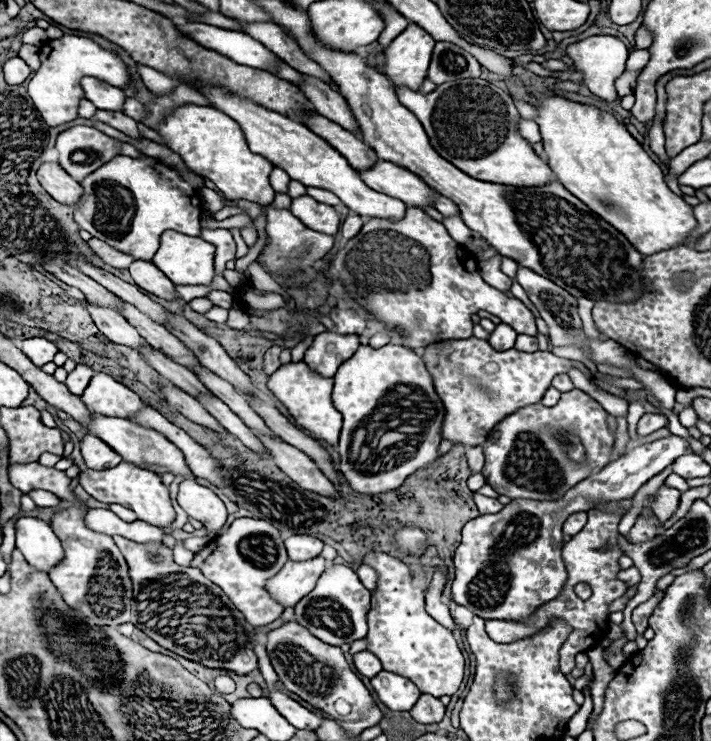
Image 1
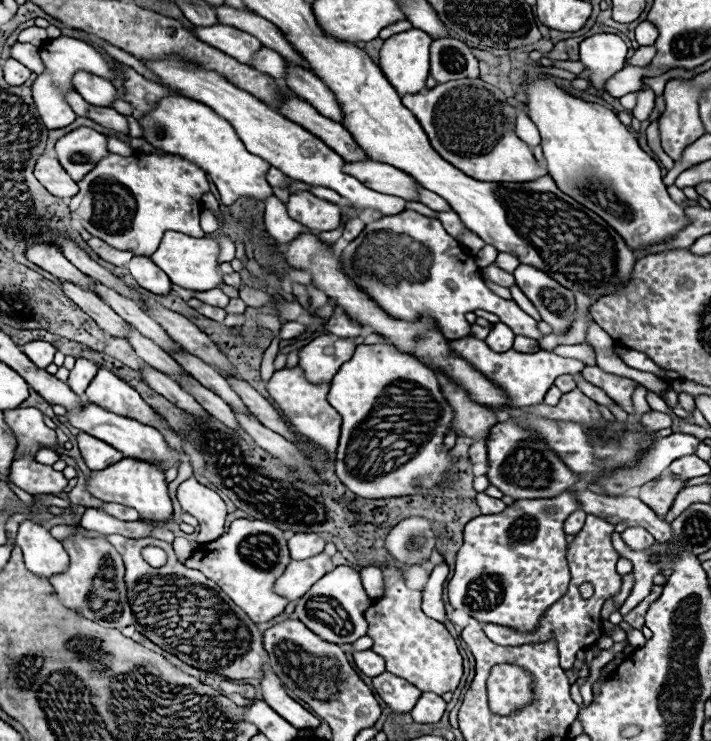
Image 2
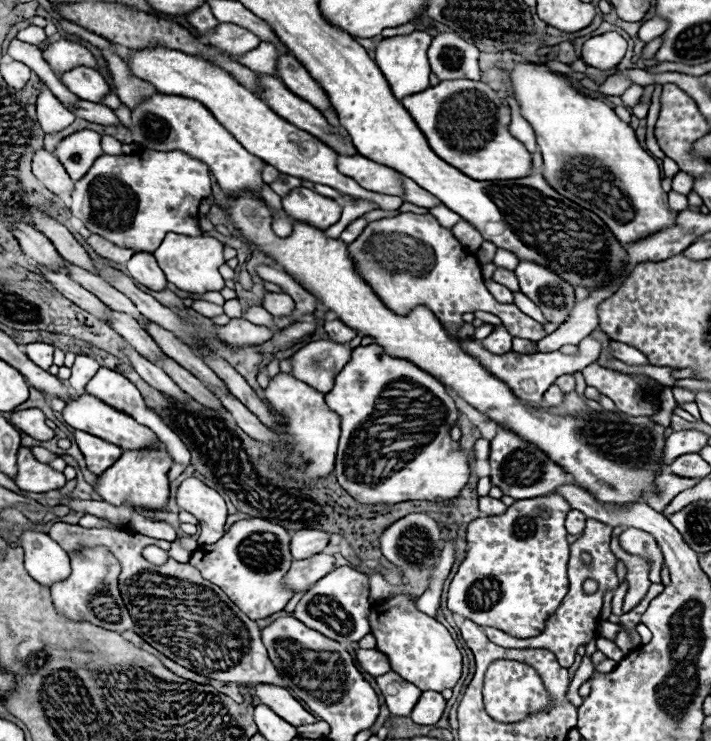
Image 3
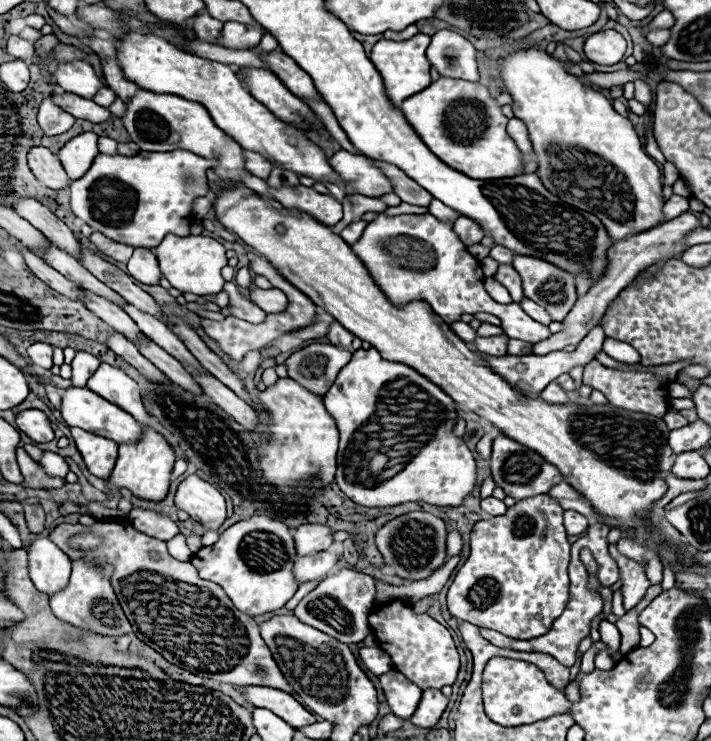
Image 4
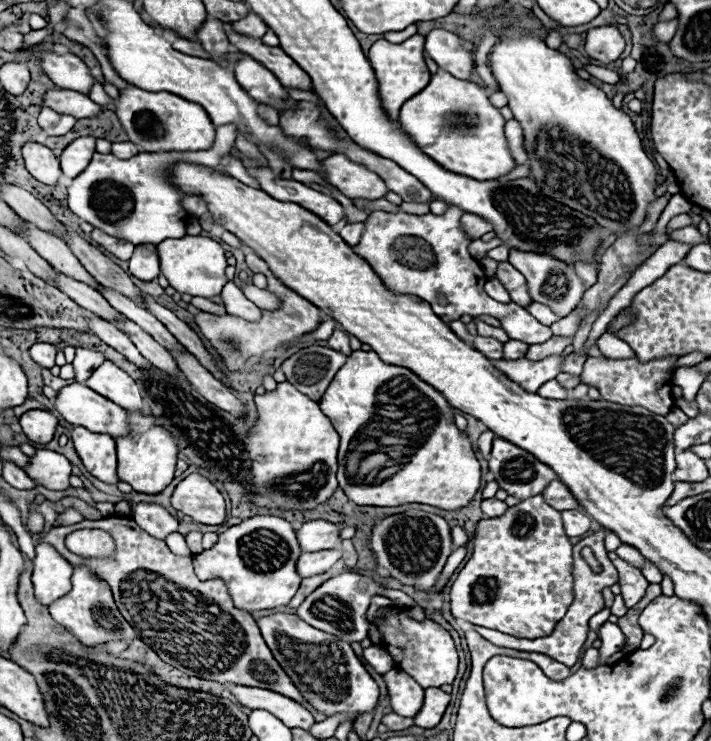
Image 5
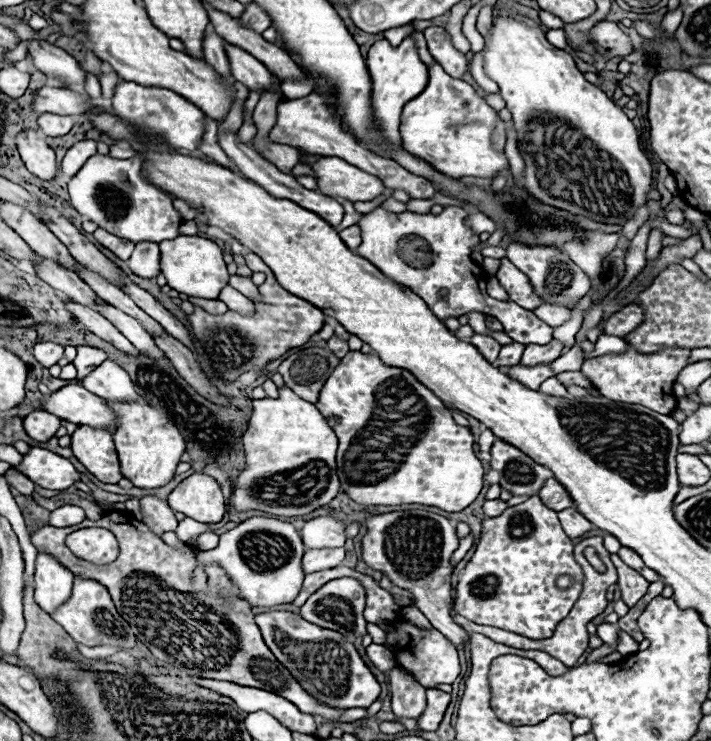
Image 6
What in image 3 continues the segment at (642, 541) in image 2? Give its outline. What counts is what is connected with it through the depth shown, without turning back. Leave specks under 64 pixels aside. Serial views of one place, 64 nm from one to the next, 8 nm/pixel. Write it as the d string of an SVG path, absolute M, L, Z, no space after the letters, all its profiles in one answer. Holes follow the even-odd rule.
M636 528L624 530L618 540L620 540L620 546L628 554L642 556L642 558L648 558L650 560L650 580L654 584L658 584L660 582L660 570L662 570L664 558L662 558L662 552L660 552L656 540L648 532L636 530Z

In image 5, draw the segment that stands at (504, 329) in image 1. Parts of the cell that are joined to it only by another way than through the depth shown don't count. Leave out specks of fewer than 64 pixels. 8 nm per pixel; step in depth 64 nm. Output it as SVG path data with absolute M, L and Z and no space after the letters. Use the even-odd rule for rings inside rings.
M474 336L472 340L474 348L480 350L488 360L500 360L502 358L502 342L486 336Z

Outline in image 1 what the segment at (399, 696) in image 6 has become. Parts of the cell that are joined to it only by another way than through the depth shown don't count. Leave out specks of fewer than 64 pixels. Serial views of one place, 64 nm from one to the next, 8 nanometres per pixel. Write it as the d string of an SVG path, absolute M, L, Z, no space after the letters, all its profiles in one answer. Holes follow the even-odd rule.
M382 670L376 678L370 680L378 698L394 712L406 712L420 698L420 690L404 676Z

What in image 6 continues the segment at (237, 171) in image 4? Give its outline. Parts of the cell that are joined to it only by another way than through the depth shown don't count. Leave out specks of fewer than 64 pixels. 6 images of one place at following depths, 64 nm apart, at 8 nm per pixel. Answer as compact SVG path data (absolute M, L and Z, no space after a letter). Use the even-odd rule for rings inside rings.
M120 80L114 96L112 108L118 116L122 116L132 126L140 128L146 134L162 134L164 144L176 150L196 150L198 142L204 136L204 116L198 106L188 102L184 96L176 94L168 88L154 88L154 86L140 86L136 82Z

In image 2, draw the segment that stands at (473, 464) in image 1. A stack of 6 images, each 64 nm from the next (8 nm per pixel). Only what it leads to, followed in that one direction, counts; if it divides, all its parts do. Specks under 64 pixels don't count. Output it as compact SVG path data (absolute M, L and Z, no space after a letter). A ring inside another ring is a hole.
M476 440L476 442L470 446L470 460L472 460L472 464L476 464L476 462L486 462L486 454L488 454L488 450L486 450L486 440Z

